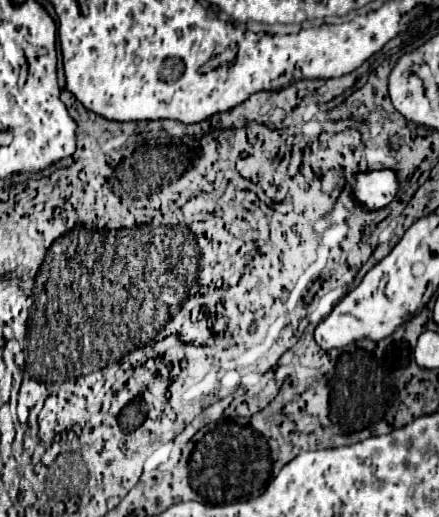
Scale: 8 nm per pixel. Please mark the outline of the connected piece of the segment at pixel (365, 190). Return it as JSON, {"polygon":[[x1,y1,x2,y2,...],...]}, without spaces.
{"polygon":[[392,168,384,170,368,170,354,174,354,190,352,198,358,206,376,212,388,206,400,190,398,174]]}

